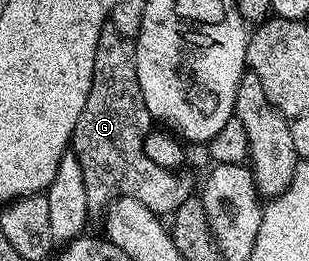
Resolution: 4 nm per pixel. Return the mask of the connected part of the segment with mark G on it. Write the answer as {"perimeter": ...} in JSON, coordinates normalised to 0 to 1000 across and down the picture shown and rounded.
{"perimeter":[[[340,100],[324,123],[317,176],[304,207],[304,284],[291,314],[291,360],[278,375],[278,406],[265,406],[265,437],[233,502],[230,579],[265,621],[265,682],[278,682],[278,759],[288,801],[346,801],[366,766],[395,751],[447,759],[489,812],[508,820],[566,816],[570,793],[605,766],[615,724],[570,678],[573,663],[550,644],[505,628],[472,590],[466,536],[495,502],[498,464],[485,421],[472,421],[472,391],[460,375],[460,337],[447,330],[447,268],[440,264],[440,161],[430,142],[398,138],[379,107]]]}

